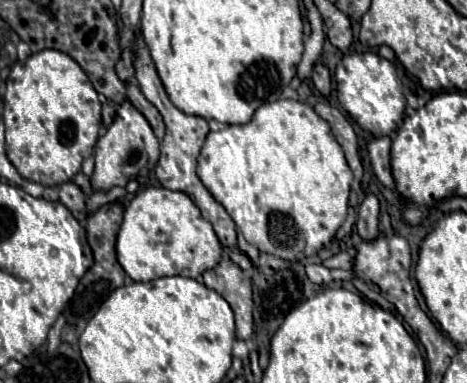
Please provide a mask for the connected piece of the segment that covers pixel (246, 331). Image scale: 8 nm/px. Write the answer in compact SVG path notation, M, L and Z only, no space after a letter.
M223 258L215 268L203 274L203 282L207 284L207 288L215 288L215 292L219 292L231 304L235 316L236 337L247 340L253 332L251 280L235 262Z

